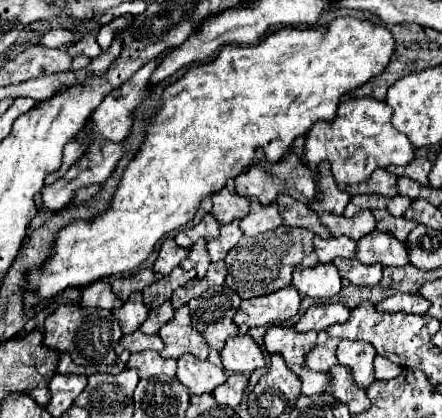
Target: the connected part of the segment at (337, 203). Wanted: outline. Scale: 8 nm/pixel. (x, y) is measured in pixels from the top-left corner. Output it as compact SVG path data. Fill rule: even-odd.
M322 177L320 189L318 189L318 201L314 201L312 209L342 215L348 201L350 201L350 195L344 189L338 189L332 177Z

